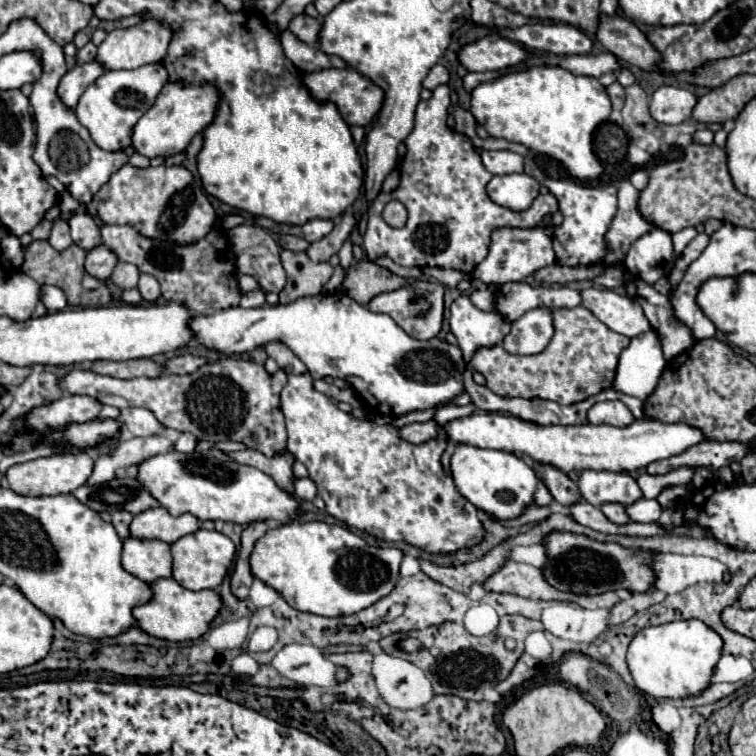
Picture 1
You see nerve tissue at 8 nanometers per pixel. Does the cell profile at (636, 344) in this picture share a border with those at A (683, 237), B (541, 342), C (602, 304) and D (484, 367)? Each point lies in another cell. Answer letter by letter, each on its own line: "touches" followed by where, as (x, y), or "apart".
A: apart
B: apart
C: touches (640, 333)
D: touches (617, 361)

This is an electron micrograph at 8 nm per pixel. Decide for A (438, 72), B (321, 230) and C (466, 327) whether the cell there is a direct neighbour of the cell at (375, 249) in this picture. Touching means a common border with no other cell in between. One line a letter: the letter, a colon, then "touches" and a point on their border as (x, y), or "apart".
A: touches (438, 86)
B: apart
C: apart

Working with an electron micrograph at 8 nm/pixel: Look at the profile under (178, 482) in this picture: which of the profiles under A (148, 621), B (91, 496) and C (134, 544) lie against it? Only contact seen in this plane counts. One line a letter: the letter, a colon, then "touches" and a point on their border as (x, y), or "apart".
A: apart
B: touches (148, 490)
C: apart

